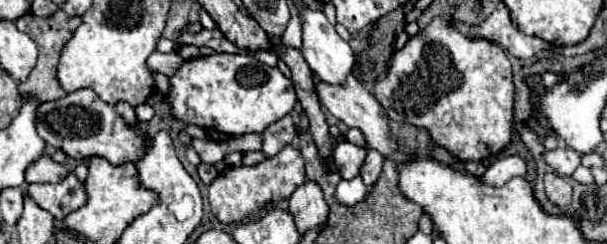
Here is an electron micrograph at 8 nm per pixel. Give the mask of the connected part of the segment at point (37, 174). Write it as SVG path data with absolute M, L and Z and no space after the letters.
M41 156L39 160L35 160L31 166L27 166L27 178L25 178L25 186L33 184L33 182L59 182L67 176L67 168L57 164L53 158L49 156Z

